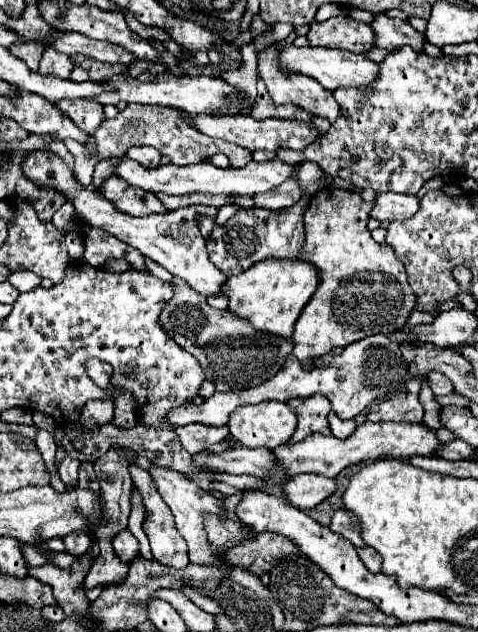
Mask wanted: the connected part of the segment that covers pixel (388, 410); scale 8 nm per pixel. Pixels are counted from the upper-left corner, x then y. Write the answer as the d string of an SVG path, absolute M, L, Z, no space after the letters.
M413 377L401 393L396 393L379 405L373 405L367 413L369 421L413 421L421 423L423 407L419 403L419 391L423 377Z

